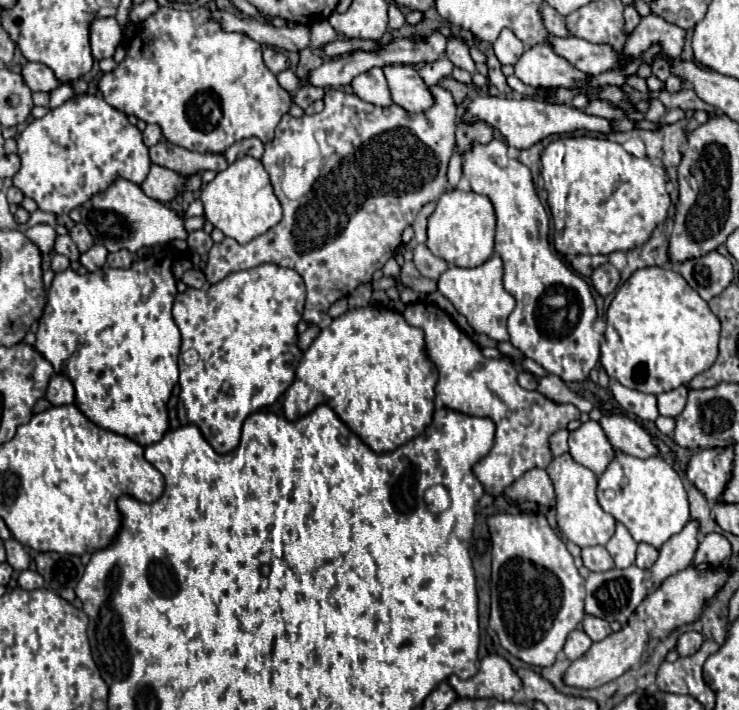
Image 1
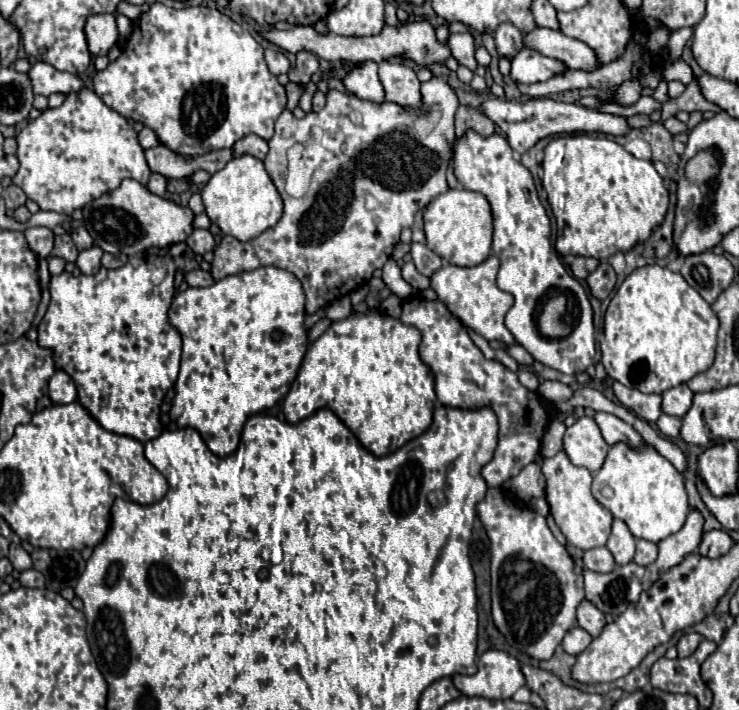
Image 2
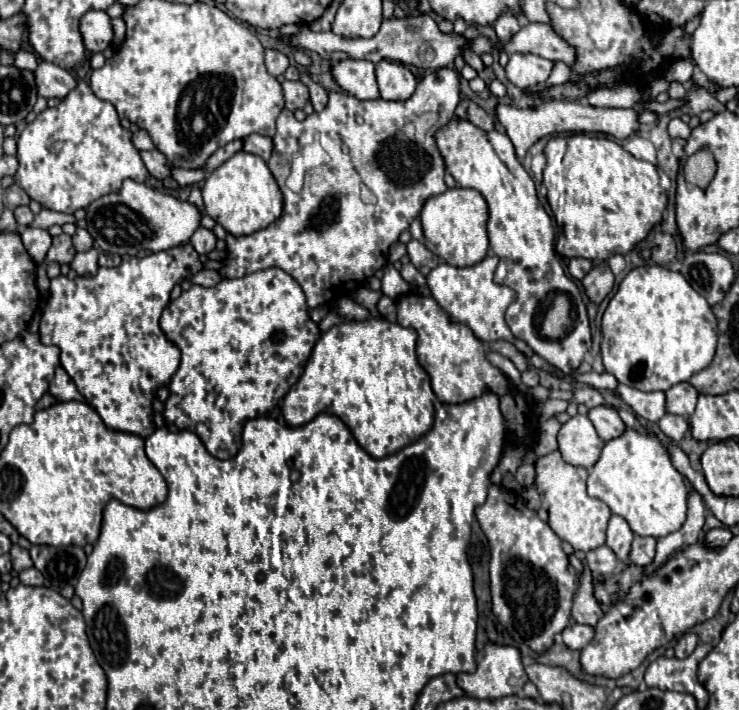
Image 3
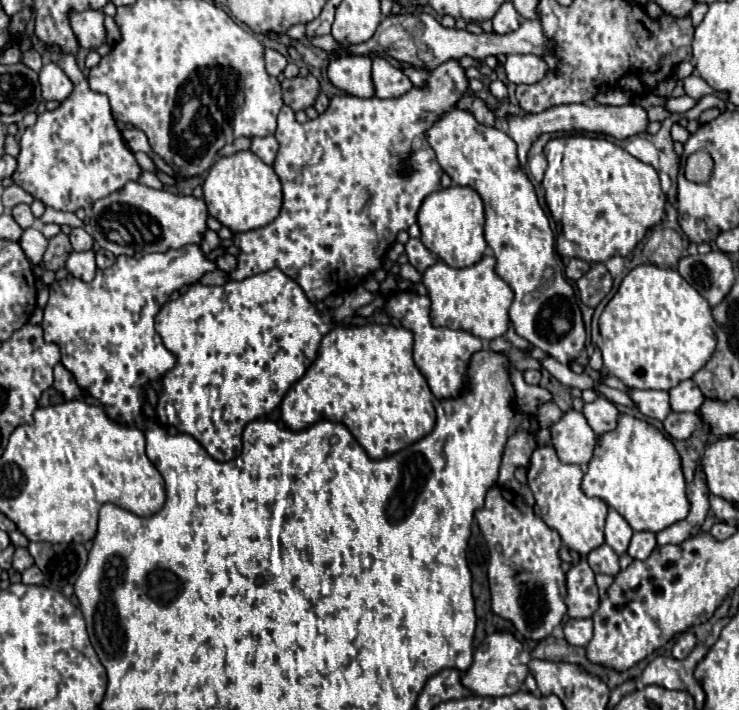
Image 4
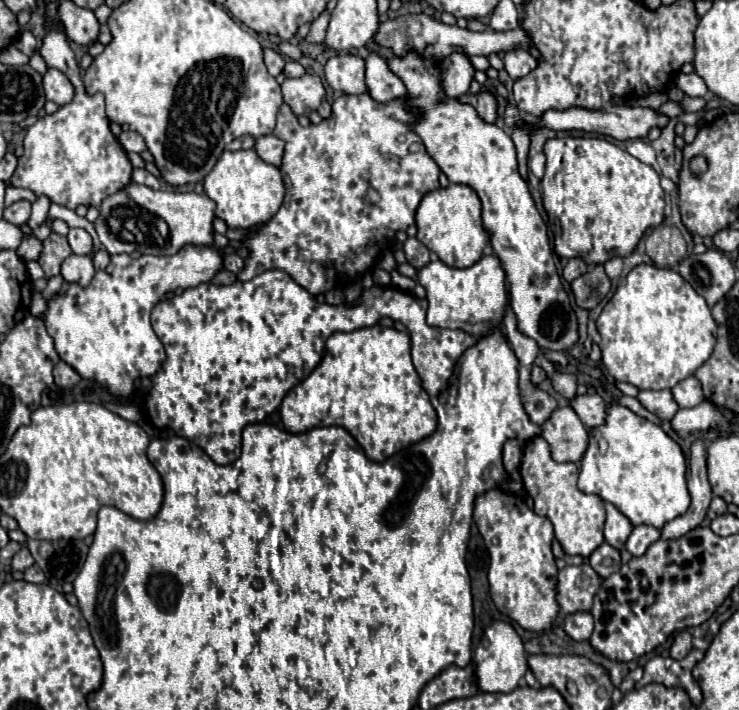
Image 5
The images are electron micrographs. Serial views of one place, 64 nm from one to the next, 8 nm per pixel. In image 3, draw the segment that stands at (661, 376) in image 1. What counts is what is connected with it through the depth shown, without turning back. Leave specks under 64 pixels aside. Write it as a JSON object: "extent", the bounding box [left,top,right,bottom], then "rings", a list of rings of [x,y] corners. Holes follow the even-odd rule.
{"extent":[600,266,716,392],"rings":[[[640,266],[630,270],[620,282],[614,298],[602,316],[602,344],[600,355],[606,372],[614,374],[620,384],[654,392],[690,380],[692,374],[704,370],[716,350],[716,318],[710,304],[684,280],[680,272],[668,270],[664,266]]]}

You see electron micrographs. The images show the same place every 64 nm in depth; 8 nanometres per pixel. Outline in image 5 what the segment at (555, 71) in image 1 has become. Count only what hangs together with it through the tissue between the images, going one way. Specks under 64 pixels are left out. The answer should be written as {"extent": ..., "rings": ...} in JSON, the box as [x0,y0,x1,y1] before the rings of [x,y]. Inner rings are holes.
{"extent":[504,50,538,80],"rings":[[[512,50],[504,56],[504,66],[512,80],[530,74],[536,68],[536,64],[538,64],[538,60],[534,56],[530,56],[526,50]]]}

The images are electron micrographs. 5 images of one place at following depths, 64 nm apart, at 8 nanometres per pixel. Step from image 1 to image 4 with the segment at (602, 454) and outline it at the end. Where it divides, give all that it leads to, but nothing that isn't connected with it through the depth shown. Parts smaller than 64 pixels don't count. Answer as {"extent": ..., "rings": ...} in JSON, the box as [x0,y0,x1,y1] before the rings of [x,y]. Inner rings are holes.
{"extent":[550,410,596,466],"rings":[[[568,410],[562,418],[550,424],[552,446],[562,462],[586,466],[596,446],[596,434],[588,428],[584,416],[576,410]]]}

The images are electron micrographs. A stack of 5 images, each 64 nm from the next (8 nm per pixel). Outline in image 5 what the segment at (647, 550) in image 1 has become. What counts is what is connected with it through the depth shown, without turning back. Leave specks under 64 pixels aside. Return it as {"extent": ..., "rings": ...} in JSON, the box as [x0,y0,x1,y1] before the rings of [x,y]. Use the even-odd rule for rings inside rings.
{"extent":[626,524,660,556],"rings":[[[640,524],[632,530],[632,534],[628,536],[626,540],[626,550],[632,554],[632,556],[642,556],[646,552],[646,548],[656,542],[660,538],[660,530],[658,528],[652,528],[652,526],[646,526],[646,524]]]}

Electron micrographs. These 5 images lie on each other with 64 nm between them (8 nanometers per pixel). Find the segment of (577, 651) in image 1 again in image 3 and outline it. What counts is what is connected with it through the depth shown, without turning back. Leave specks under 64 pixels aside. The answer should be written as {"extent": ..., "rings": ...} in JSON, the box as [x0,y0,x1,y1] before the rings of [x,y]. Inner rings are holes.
{"extent":[562,622,594,650],"rings":[[[570,622],[568,628],[564,628],[562,638],[564,638],[564,644],[566,644],[568,648],[572,648],[572,650],[582,650],[582,648],[594,638],[594,628],[588,628],[586,624]]]}

